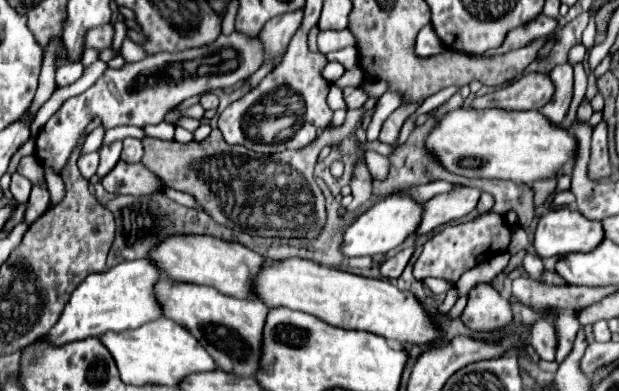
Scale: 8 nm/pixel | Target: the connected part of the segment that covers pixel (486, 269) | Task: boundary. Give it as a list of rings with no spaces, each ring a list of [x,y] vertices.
[[[500,252],[490,262],[488,260],[480,262],[476,268],[464,272],[464,276],[460,276],[460,280],[456,284],[458,286],[458,298],[464,296],[474,284],[478,284],[478,282],[490,282],[494,276],[498,276],[506,268],[508,260],[510,260],[510,254],[508,252]]]

